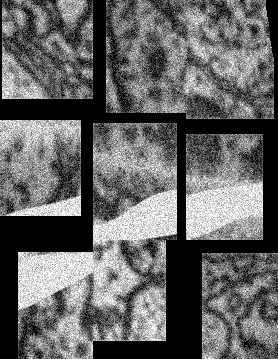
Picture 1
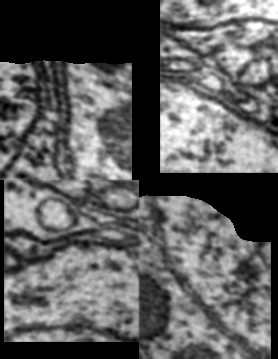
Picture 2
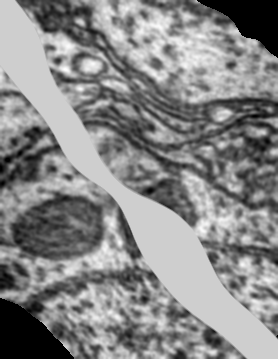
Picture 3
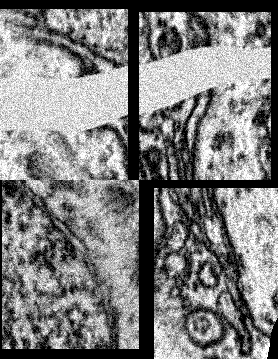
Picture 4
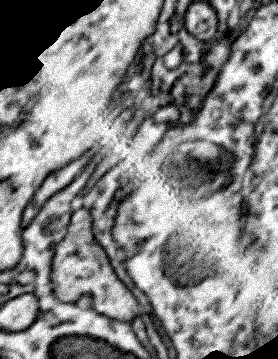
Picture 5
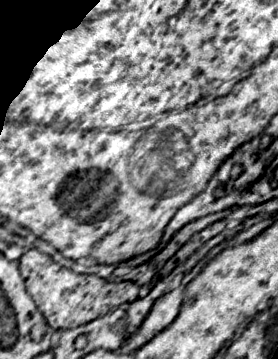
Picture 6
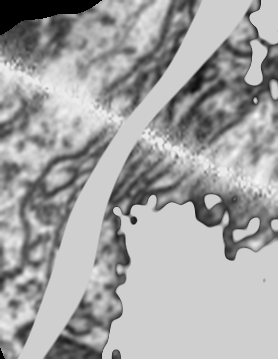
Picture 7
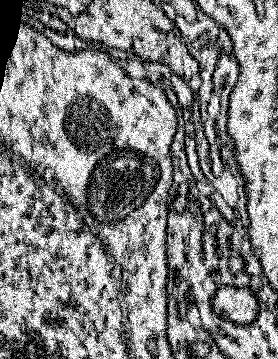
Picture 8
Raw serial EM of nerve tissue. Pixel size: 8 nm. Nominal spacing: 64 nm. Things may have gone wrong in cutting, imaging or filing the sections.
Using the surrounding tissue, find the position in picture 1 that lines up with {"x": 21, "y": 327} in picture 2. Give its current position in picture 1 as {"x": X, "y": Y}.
{"x": 38, "y": 316}

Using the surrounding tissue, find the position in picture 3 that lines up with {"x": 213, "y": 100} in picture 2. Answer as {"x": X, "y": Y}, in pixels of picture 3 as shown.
{"x": 233, "y": 100}

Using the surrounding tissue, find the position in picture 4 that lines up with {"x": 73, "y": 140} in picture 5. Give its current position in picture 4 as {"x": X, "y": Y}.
{"x": 207, "y": 152}

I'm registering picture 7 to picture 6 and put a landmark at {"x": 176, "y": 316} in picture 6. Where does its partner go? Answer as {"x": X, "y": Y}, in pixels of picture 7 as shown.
{"x": 57, "y": 159}

